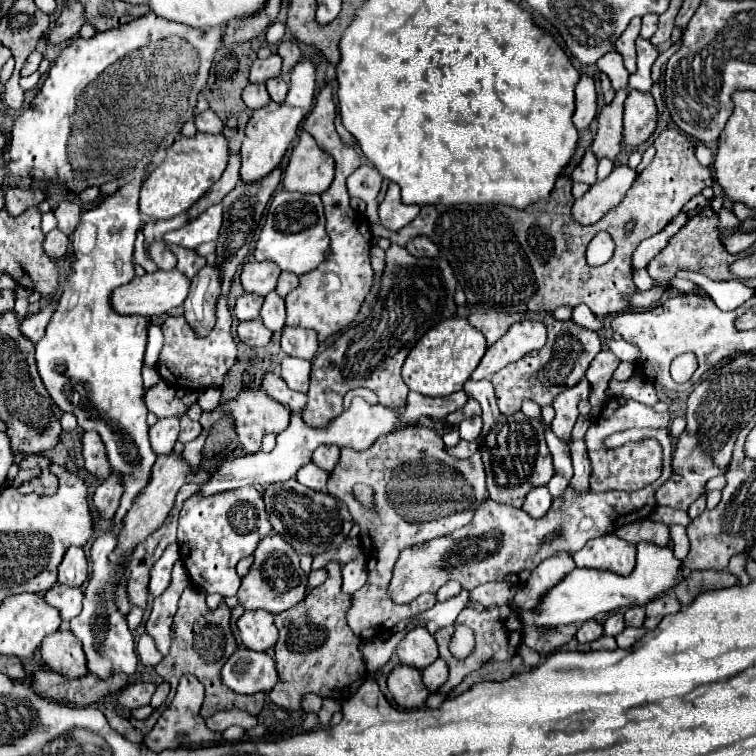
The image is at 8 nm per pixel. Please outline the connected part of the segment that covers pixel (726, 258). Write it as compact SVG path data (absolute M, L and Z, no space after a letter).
M704 210L698 212L696 216L692 216L682 228L680 232L666 244L666 248L662 252L658 252L652 260L650 260L650 278L654 280L654 288L646 290L646 292L636 292L634 296L626 298L626 302L632 308L648 308L654 302L660 300L660 296L668 290L670 282L676 278L678 270L692 270L692 272L700 272L704 276L708 276L710 280L730 280L732 274L728 272L728 266L738 260L744 254L730 254L724 250L724 246L718 240L718 216L714 210Z

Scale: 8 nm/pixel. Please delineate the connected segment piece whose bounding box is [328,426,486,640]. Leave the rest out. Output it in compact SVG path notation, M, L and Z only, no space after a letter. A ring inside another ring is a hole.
M418 426L418 428L404 428L404 430L384 434L378 438L378 442L374 442L374 446L370 446L368 450L362 450L362 452L342 448L340 460L334 468L334 472L330 472L328 492L348 506L354 522L358 522L362 528L360 542L364 546L364 554L368 556L368 582L352 596L352 604L346 614L346 622L358 638L368 640L368 638L374 638L376 634L390 632L400 620L412 618L436 604L434 594L422 594L412 604L404 604L404 606L390 602L390 598L386 598L386 586L392 578L394 562L404 548L414 546L414 540L428 542L432 538L446 536L446 534L454 532L456 528L466 526L470 522L478 502L486 498L486 474L484 474L484 466L482 466L478 452L466 460L456 460L446 452L442 436L438 436L430 428ZM356 484L366 484L374 490L374 508L362 506L356 500L356 496L354 496Z

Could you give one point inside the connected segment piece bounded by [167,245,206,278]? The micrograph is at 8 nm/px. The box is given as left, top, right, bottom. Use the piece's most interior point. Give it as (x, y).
(188, 263)

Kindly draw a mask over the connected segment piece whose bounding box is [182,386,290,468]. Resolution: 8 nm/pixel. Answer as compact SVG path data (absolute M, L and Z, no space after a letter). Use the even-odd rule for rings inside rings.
M244 386L232 400L226 400L224 404L220 404L216 410L212 410L210 414L202 414L200 416L200 424L202 424L202 434L192 440L192 442L186 442L184 444L184 452L182 456L196 468L196 458L200 458L200 452L202 452L202 446L204 446L204 440L206 436L210 434L212 426L220 420L220 418L232 418L234 420L234 430L236 430L236 436L238 436L238 442L240 446L244 448L246 454L254 454L260 450L262 446L262 438L270 432L282 432L286 426L288 426L288 418L290 418L290 410L286 406L282 406L282 402L276 402L274 398L270 398L264 390L260 388L252 388L252 386Z

